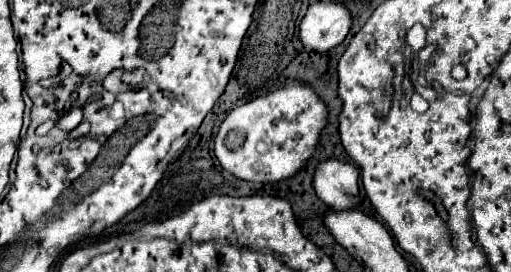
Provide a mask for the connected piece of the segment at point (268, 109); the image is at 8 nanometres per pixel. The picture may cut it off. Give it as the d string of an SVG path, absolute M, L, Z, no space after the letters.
M289 82L269 96L231 110L215 136L215 156L235 178L279 182L293 176L309 160L325 128L325 120L327 108L317 94L301 82Z

